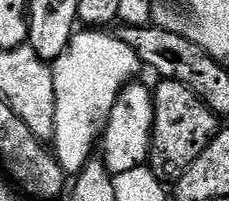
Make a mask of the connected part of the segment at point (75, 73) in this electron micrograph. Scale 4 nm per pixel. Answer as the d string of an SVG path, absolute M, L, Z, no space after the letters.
M78 31L70 38L64 55L52 62L52 68L56 83L56 131L52 152L62 169L77 175L92 156L94 113L106 119L122 89L139 76L138 72L143 72L144 66L136 51L113 32Z

